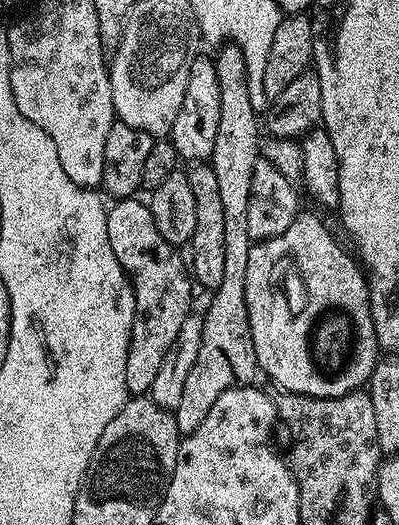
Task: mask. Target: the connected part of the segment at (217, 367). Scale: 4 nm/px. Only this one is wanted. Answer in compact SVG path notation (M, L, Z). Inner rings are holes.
M226 43L217 53L213 63L220 79L220 128L216 130L216 143L208 163L216 171L220 195L224 199L224 280L218 289L213 290L211 297L214 298L202 317L204 339L200 339L196 363L184 382L180 407L172 411L182 435L194 433L196 427L204 423L208 411L212 411L212 403L216 403L224 391L249 386L254 373L259 372L248 319L246 280L248 251L252 244L248 235L248 195L252 191L252 167L256 167L260 159L260 114L252 111L240 47Z

